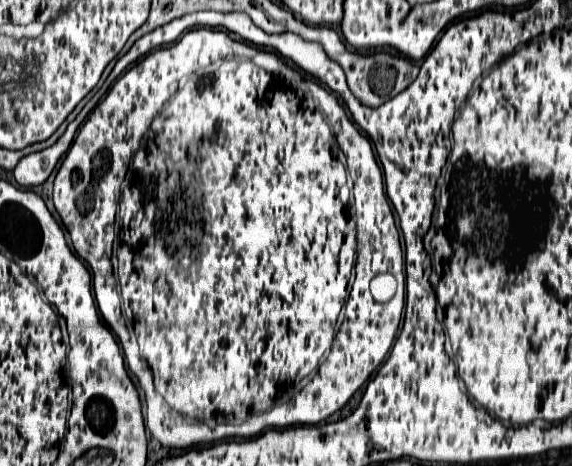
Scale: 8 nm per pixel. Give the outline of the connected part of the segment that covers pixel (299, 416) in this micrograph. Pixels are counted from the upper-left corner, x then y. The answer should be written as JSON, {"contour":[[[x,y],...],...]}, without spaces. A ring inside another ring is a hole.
{"contour":[[[197,28],[197,30],[191,30],[191,32],[187,32],[185,36],[181,36],[175,44],[171,44],[166,48],[154,50],[151,54],[147,54],[145,58],[141,58],[137,64],[133,64],[133,66],[125,72],[125,76],[121,76],[121,78],[115,82],[115,86],[111,88],[111,92],[107,94],[107,98],[105,98],[105,100],[103,100],[103,102],[101,102],[101,104],[99,104],[99,106],[97,106],[97,108],[87,116],[85,124],[79,128],[79,134],[75,136],[75,140],[73,140],[71,148],[67,150],[67,154],[65,154],[65,158],[63,158],[61,166],[59,166],[59,172],[57,172],[57,176],[55,176],[55,188],[53,188],[52,201],[55,208],[57,208],[57,212],[59,212],[59,216],[61,216],[61,220],[63,220],[63,224],[65,224],[65,228],[67,228],[67,230],[69,230],[69,234],[71,234],[71,242],[73,242],[73,248],[75,248],[77,256],[79,256],[79,258],[83,258],[83,260],[89,264],[89,268],[93,270],[93,292],[95,292],[95,300],[97,300],[99,312],[104,321],[107,322],[107,326],[117,334],[117,338],[119,338],[119,342],[121,342],[121,346],[123,346],[123,352],[125,352],[125,362],[127,362],[129,370],[137,376],[139,386],[141,386],[141,388],[143,388],[143,392],[145,392],[145,424],[147,424],[147,428],[149,428],[151,436],[153,436],[153,438],[157,438],[163,446],[167,446],[167,448],[171,448],[171,450],[189,450],[189,448],[195,448],[195,446],[201,446],[201,444],[211,444],[211,442],[218,442],[226,438],[253,438],[257,436],[257,434],[261,434],[261,432],[269,428],[287,428],[290,426],[297,426],[297,424],[317,424],[317,422],[321,422],[321,420],[329,418],[333,412],[341,410],[341,408],[349,402],[349,398],[351,398],[351,396],[353,396],[353,394],[355,394],[355,392],[357,392],[357,390],[359,390],[359,388],[369,380],[369,376],[371,376],[371,374],[381,366],[381,362],[385,360],[389,350],[391,350],[391,346],[393,346],[393,340],[395,340],[398,333],[399,323],[405,307],[406,294],[406,278],[404,271],[405,260],[399,241],[400,233],[394,221],[395,218],[393,216],[394,214],[390,202],[387,200],[387,196],[385,196],[383,174],[381,174],[381,170],[379,170],[379,166],[377,166],[375,154],[373,154],[373,150],[371,150],[371,142],[369,142],[369,140],[367,140],[367,136],[365,136],[365,134],[361,134],[361,132],[359,132],[359,128],[357,128],[357,126],[347,118],[347,114],[345,114],[343,106],[339,104],[337,96],[335,96],[335,94],[331,94],[331,92],[327,92],[327,90],[327,88],[324,89],[322,85],[317,84],[314,79],[303,78],[303,76],[299,74],[298,69],[292,69],[290,65],[287,63],[285,64],[285,62],[275,52],[261,51],[257,50],[257,48],[253,48],[253,46],[247,46],[247,44],[233,42],[224,30]],[[217,60],[223,60],[223,64],[221,64],[221,66],[209,66],[209,64],[217,64]],[[131,158],[133,158],[133,164],[131,164],[131,170],[129,170],[129,186],[123,190],[122,194],[121,182],[125,180],[125,174],[127,174],[127,168],[129,168]],[[355,206],[357,206],[357,240],[355,240]],[[123,240],[125,240],[125,246],[127,246],[129,250],[133,250],[133,258],[129,258],[127,266],[119,266],[119,276],[117,276],[117,280],[113,280],[113,272],[109,272],[109,268],[113,268],[113,266],[111,266],[111,258],[113,258],[115,248],[114,243],[119,243],[117,248],[118,250],[124,242]],[[353,266],[355,266],[355,282],[353,282],[353,286],[351,286],[351,290],[349,290],[349,298],[347,298],[349,276],[351,276]],[[379,272],[391,272],[391,274],[397,278],[397,290],[395,296],[393,296],[393,300],[389,300],[387,304],[379,304],[379,302],[375,302],[375,300],[373,300],[373,296],[369,294],[369,282],[371,282],[371,278],[373,278],[375,274],[379,274]],[[333,326],[335,326],[336,331],[339,329],[337,336],[335,336]],[[327,348],[331,348],[329,356],[328,352],[324,354],[323,360],[326,358],[327,360],[319,366],[317,374],[311,374],[311,372],[317,368],[319,358],[323,356],[323,352],[325,352]]]}

